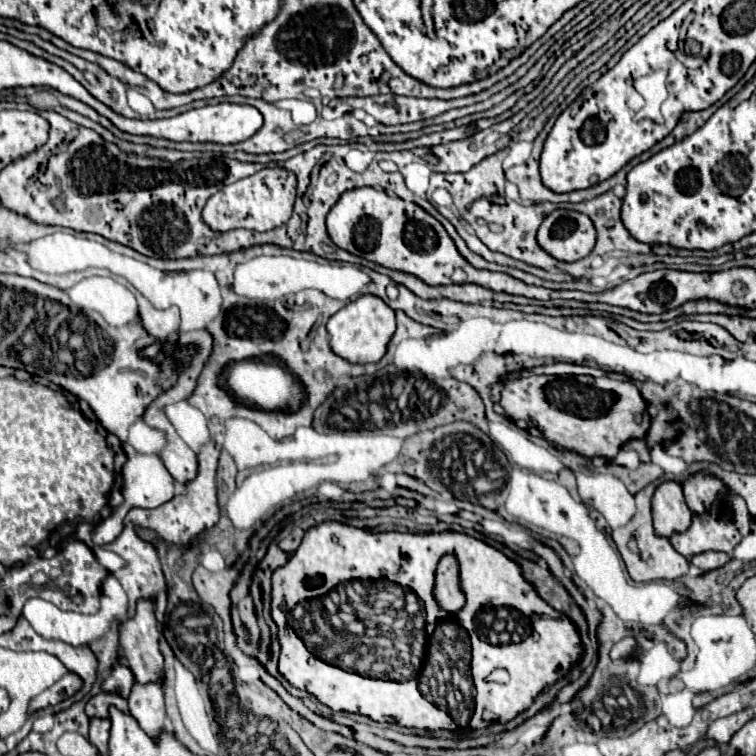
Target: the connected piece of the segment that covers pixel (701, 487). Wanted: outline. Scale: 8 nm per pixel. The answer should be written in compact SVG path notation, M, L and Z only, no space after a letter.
M698 474L688 478L682 484L682 488L684 488L686 504L692 510L692 514L708 512L712 508L712 502L716 500L716 494L720 494L720 490L726 490L722 480L708 474Z

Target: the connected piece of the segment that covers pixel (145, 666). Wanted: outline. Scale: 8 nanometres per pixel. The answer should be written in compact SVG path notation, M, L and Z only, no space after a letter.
M138 600L134 618L120 624L120 646L138 682L164 682L164 656L158 650L154 602Z

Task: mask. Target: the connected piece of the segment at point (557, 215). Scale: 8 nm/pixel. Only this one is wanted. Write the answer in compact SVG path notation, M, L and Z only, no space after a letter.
M554 210L538 230L538 244L560 262L576 262L590 254L596 242L596 230L586 214Z

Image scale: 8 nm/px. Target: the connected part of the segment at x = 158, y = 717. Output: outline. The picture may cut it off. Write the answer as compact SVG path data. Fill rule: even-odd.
M134 684L128 696L130 714L136 718L140 728L152 738L160 738L166 730L166 708L160 684Z

